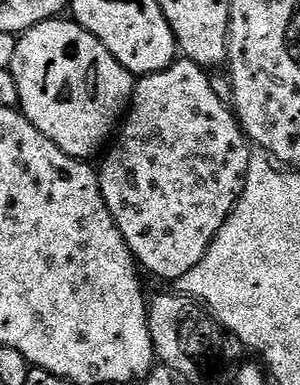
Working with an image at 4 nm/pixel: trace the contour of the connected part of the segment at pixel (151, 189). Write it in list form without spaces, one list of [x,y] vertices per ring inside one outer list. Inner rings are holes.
[[[177,60],[162,72],[143,75],[135,83],[131,103],[126,111],[126,117],[119,127],[118,137],[115,139],[115,142],[117,141],[116,147],[105,156],[104,163],[98,166],[102,196],[106,200],[106,208],[110,208],[110,216],[114,216],[114,224],[118,224],[118,232],[122,232],[122,236],[126,240],[130,252],[135,256],[137,263],[143,269],[145,266],[154,277],[165,278],[168,284],[174,284],[182,276],[186,276],[186,272],[190,272],[190,268],[194,268],[198,264],[198,260],[202,260],[202,256],[206,256],[214,236],[218,236],[222,224],[226,224],[234,204],[240,199],[240,192],[244,189],[244,177],[248,171],[250,143],[245,138],[229,103],[225,99],[224,103],[216,95],[211,80],[204,74],[207,74],[205,67],[195,66],[194,63],[187,60]]]

